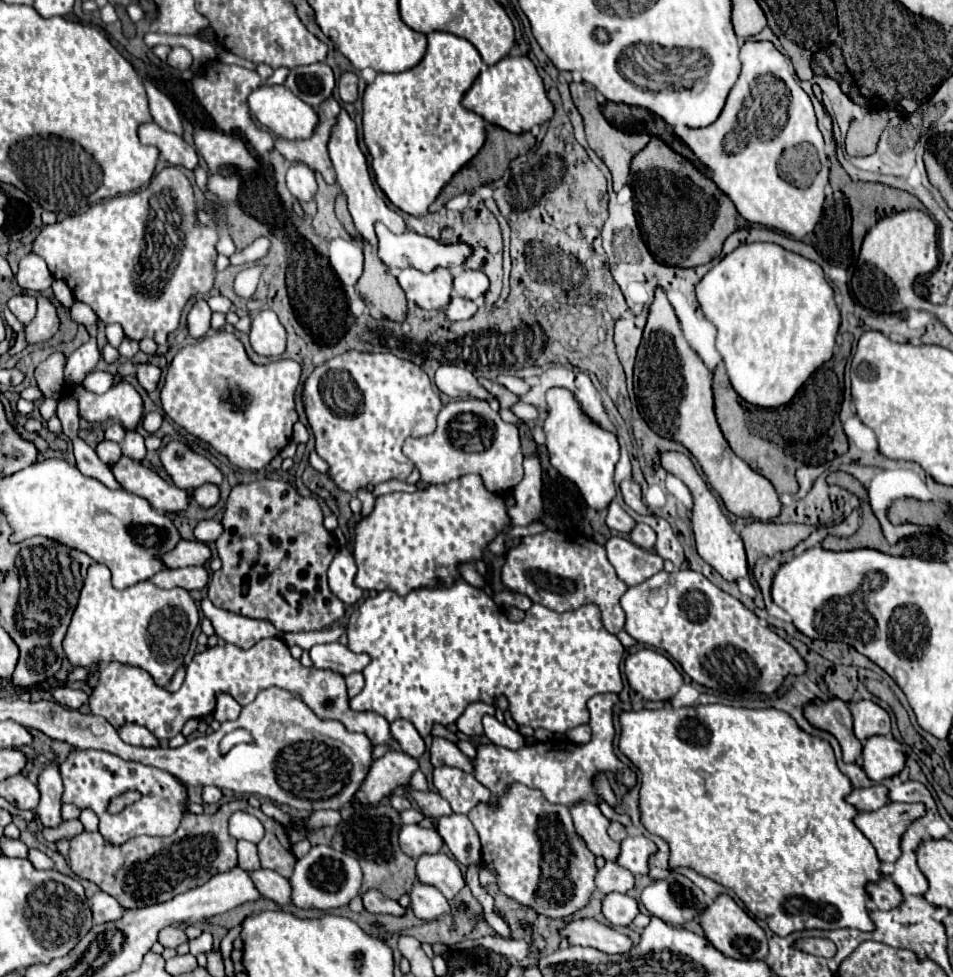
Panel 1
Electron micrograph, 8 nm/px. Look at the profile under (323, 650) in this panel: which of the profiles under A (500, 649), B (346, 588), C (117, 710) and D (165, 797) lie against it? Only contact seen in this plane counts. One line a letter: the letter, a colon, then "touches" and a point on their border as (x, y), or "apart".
A: touches (361, 652)
B: apart
C: touches (330, 669)
D: apart

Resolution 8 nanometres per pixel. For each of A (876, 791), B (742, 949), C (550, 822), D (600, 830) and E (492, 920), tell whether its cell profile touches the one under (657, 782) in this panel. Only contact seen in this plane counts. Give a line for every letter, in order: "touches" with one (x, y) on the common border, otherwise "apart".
A: touches (851, 803)
B: touches (749, 912)
C: apart
D: apart
E: apart

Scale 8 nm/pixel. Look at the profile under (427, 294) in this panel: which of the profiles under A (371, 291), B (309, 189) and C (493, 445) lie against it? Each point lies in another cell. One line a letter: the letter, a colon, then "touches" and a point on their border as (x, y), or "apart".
A: touches (404, 295)
B: apart
C: apart

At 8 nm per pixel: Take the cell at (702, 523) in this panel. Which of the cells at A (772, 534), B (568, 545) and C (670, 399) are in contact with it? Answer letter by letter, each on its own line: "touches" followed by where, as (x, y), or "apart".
A: touches (744, 549)
B: apart
C: touches (709, 487)

